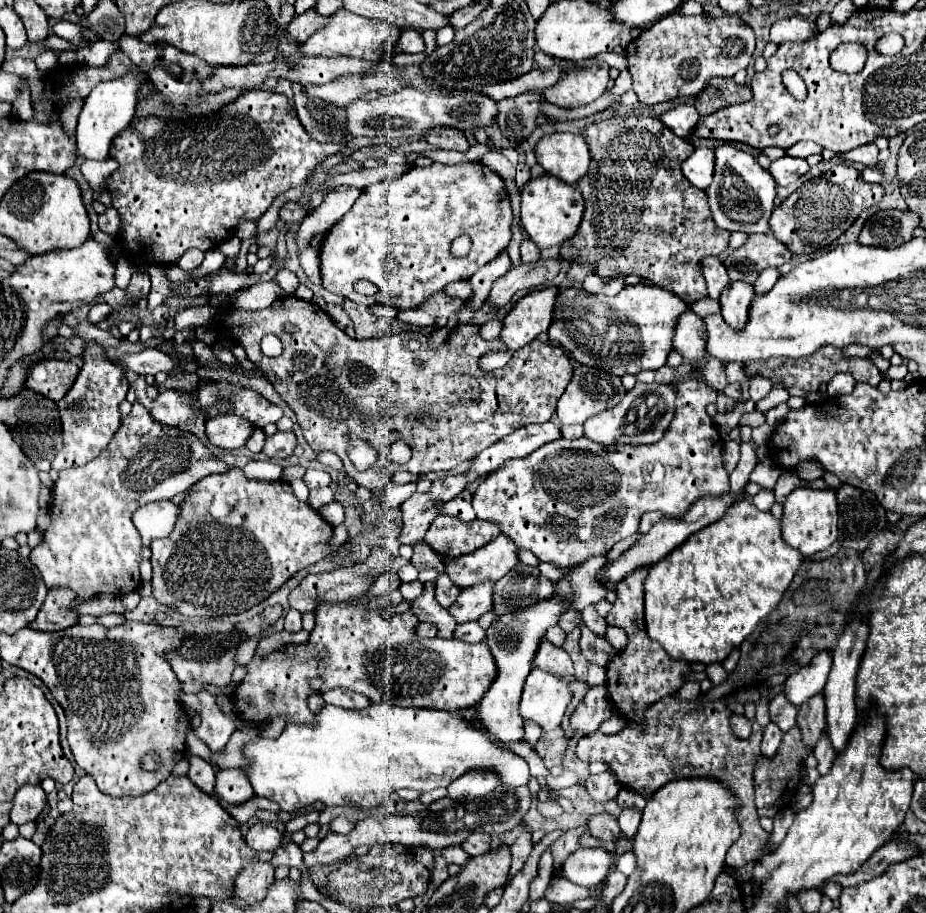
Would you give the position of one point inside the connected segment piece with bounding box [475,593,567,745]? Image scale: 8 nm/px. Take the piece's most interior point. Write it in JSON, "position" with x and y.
{"position":[513,639]}

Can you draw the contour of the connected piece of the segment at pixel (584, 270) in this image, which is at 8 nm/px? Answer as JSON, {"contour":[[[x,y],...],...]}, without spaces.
{"contour":[[[572,263],[567,273],[567,278],[572,281],[582,282],[587,275],[593,273],[594,267],[591,264]]]}

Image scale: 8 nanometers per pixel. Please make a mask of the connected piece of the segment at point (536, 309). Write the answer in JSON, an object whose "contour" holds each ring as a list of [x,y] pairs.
{"contour":[[[547,287],[533,291],[519,299],[515,307],[505,317],[501,339],[511,351],[517,351],[545,333],[553,319],[553,303],[557,299],[559,287]]]}

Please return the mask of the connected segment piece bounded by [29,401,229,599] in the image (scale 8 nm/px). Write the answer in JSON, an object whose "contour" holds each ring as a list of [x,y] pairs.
{"contour":[[[135,401],[129,419],[117,429],[117,435],[113,435],[111,443],[105,447],[105,451],[101,451],[97,459],[77,469],[71,467],[59,473],[59,479],[53,487],[51,525],[43,533],[43,541],[37,545],[37,549],[31,551],[29,559],[33,565],[37,565],[49,589],[73,589],[79,599],[91,599],[101,593],[125,595],[137,591],[141,585],[141,537],[131,523],[133,511],[153,501],[173,499],[175,495],[189,491],[191,485],[195,485],[199,479],[227,469],[229,465],[219,461],[193,433],[157,423],[149,411],[139,401]]]}

